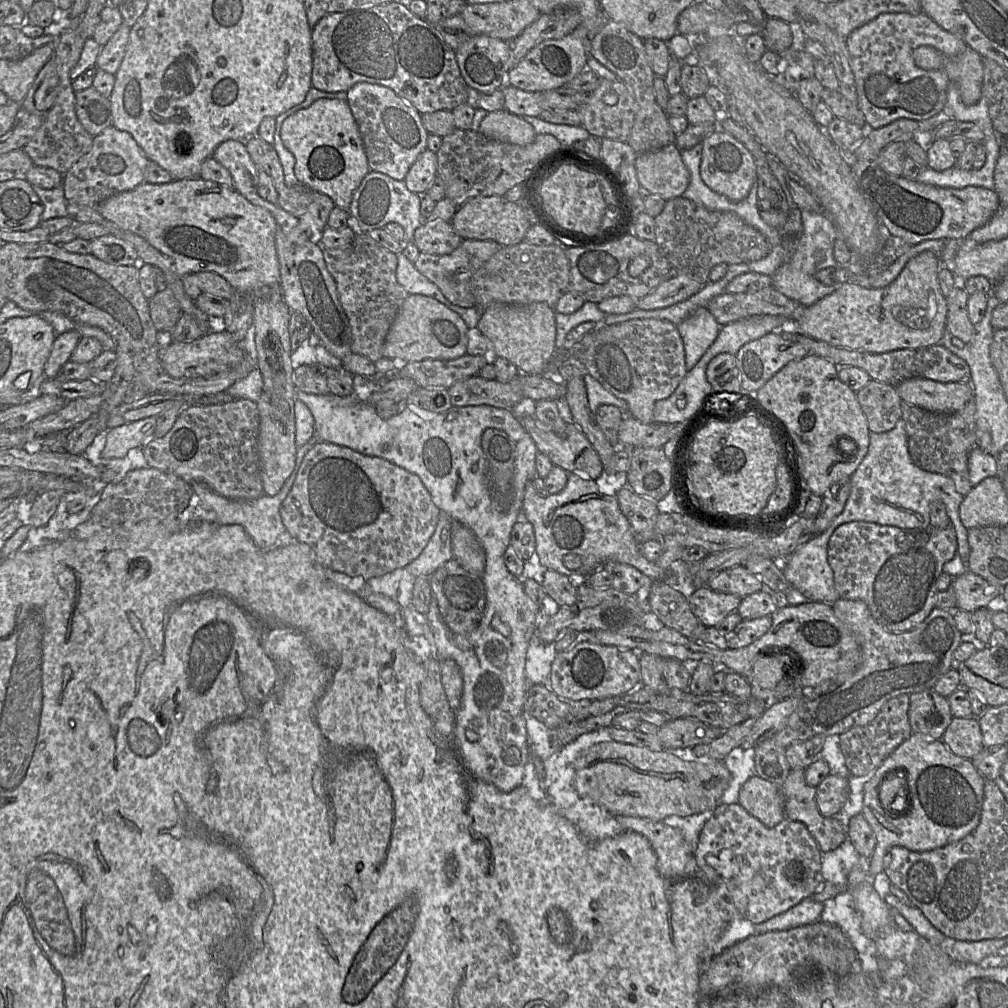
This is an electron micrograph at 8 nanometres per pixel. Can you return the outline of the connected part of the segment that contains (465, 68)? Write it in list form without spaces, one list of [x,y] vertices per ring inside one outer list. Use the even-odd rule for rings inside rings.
[[[485,34],[469,37],[455,50],[455,56],[465,83],[479,93],[501,89],[512,68],[511,42]]]

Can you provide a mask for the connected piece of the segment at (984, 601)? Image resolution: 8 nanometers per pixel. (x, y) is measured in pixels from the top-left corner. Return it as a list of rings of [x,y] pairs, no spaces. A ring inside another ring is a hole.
[[[967,571],[955,577],[951,589],[954,591],[957,608],[973,613],[981,608],[987,608],[991,600],[999,598],[1002,588],[979,575]]]

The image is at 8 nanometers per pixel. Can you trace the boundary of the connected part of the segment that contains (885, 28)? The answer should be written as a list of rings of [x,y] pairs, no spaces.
[[[906,12],[880,14],[872,21],[852,31],[846,38],[846,44],[855,78],[857,104],[865,116],[866,125],[874,130],[901,118],[917,122],[928,120],[943,110],[951,80],[942,69],[924,70],[919,68],[912,55],[916,48],[928,45],[948,57],[953,57],[963,53],[968,47],[960,37],[940,27],[923,12],[917,15]]]

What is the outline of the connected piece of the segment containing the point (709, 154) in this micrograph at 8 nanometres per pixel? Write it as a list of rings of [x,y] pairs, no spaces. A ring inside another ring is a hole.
[[[718,128],[702,141],[700,176],[711,190],[734,202],[747,197],[756,180],[756,166],[749,150],[728,132]]]

